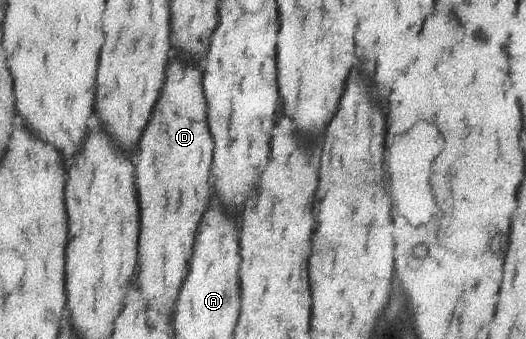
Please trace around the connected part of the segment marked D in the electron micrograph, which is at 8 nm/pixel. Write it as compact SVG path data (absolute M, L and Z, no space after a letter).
M174 56L168 64L168 80L156 104L156 112L140 140L136 166L140 206L144 208L140 280L144 280L144 296L150 300L152 316L172 312L180 286L188 276L196 230L210 204L214 148L216 144L208 128L204 74L198 64L184 62Z

